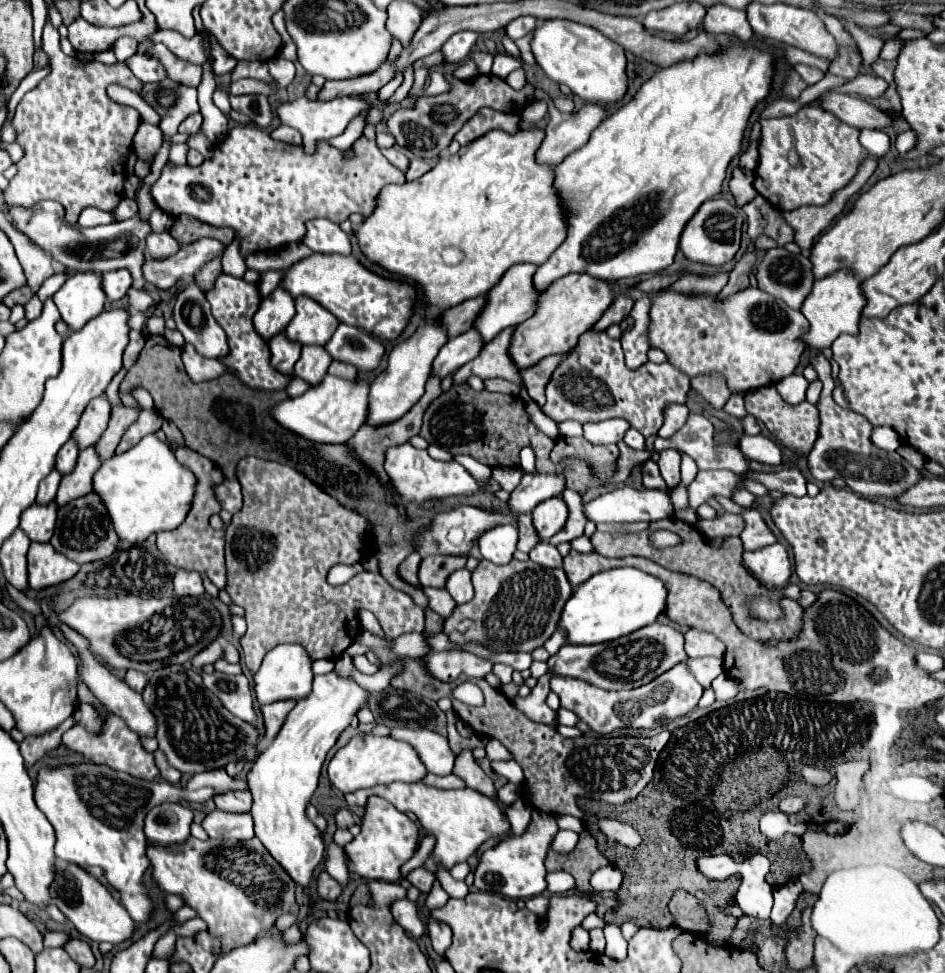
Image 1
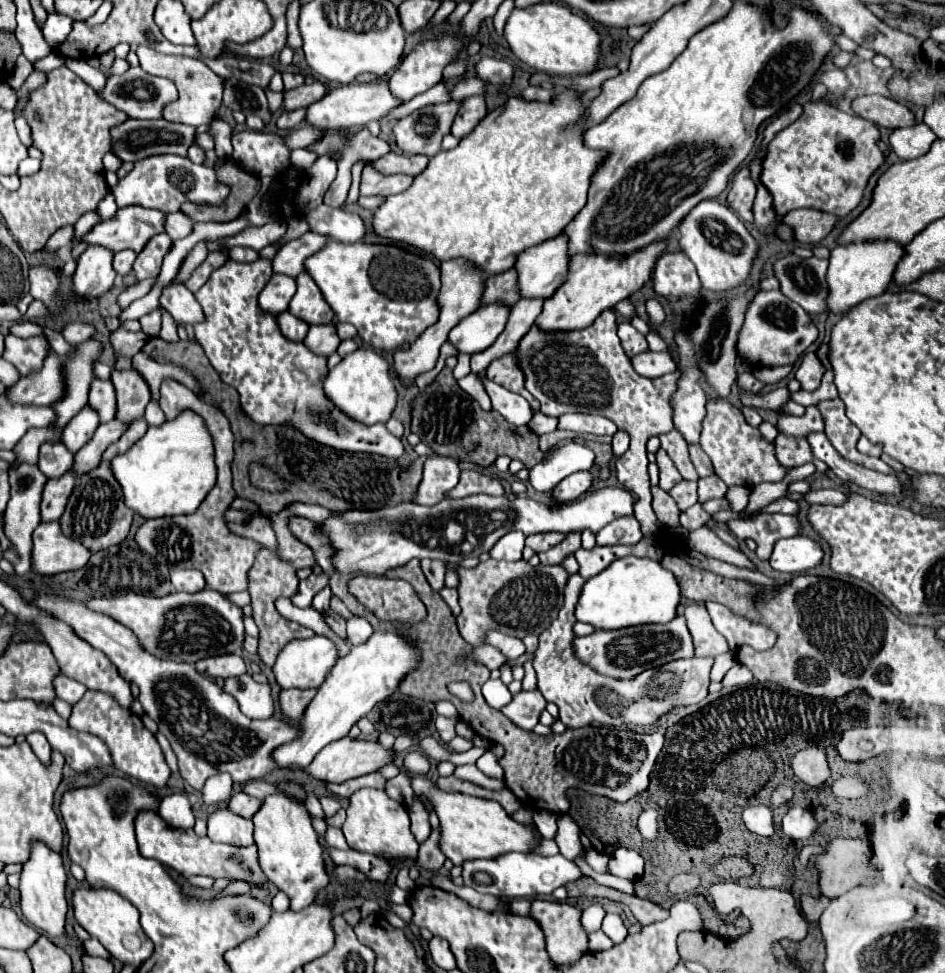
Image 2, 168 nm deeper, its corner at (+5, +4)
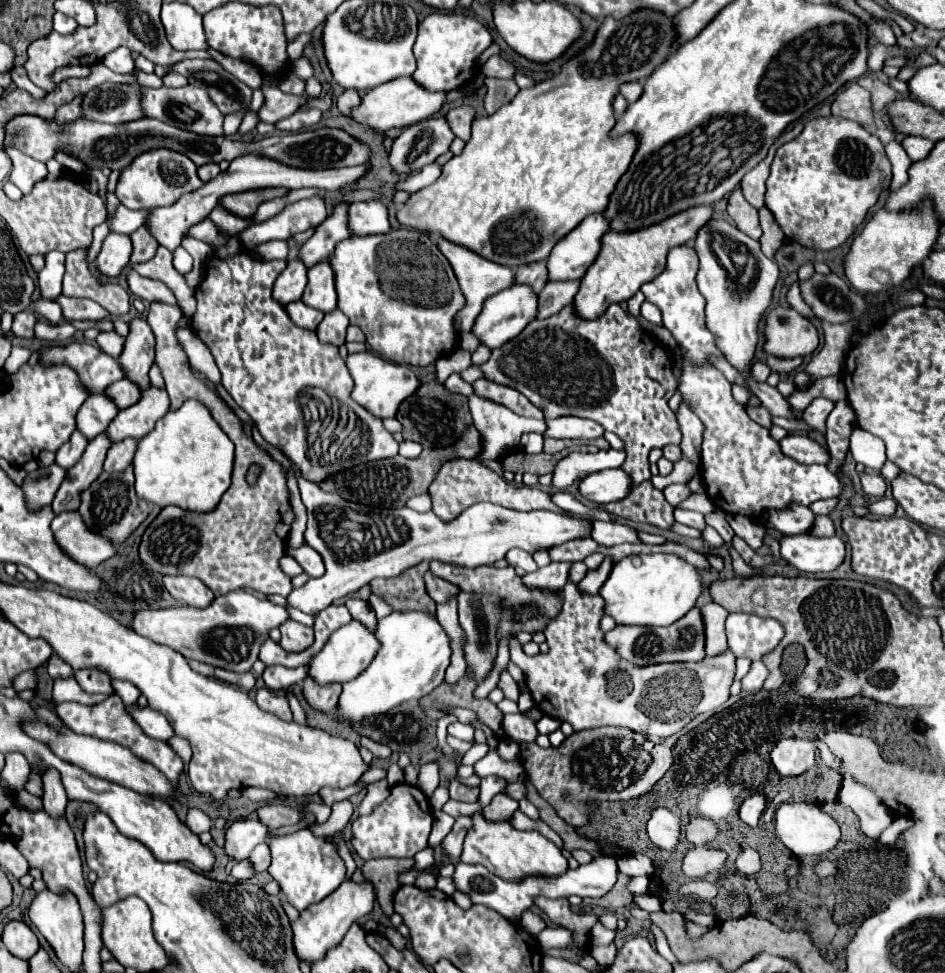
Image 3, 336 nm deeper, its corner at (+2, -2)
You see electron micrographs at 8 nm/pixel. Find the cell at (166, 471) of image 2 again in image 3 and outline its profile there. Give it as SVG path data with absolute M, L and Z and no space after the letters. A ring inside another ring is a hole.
M187 400L179 410L167 412L153 432L139 440L133 460L135 492L149 504L179 506L187 512L211 512L231 484L233 442L211 418L209 410Z

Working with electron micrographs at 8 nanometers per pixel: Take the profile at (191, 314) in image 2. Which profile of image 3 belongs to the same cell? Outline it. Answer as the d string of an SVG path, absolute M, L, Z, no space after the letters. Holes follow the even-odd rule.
M131 270L127 274L127 282L129 282L129 290L149 304L151 302L163 302L163 304L169 304L169 306L179 306L175 294L169 290L169 286L165 286L165 282L141 278L135 270Z

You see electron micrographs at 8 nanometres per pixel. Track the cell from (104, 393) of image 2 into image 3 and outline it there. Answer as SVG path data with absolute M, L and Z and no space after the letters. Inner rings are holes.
M119 380L119 382L113 382L113 386L105 388L105 396L109 400L113 400L113 404L119 410L125 410L125 408L133 406L141 398L141 392L137 390L137 386L133 386L133 382Z

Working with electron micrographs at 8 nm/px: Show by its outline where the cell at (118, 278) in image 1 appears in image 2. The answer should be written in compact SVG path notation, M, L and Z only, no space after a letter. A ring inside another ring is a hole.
M122 250L122 252L116 252L114 256L114 270L118 272L118 276L126 276L130 270L132 270L132 264L136 260L136 252L134 250Z

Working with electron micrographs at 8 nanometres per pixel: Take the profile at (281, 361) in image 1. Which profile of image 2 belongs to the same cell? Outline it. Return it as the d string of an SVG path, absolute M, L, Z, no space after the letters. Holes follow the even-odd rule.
M280 312L278 314L278 324L280 324L280 330L286 338L290 340L304 340L306 332L308 332L308 324L304 320L298 320L294 314L290 312Z

